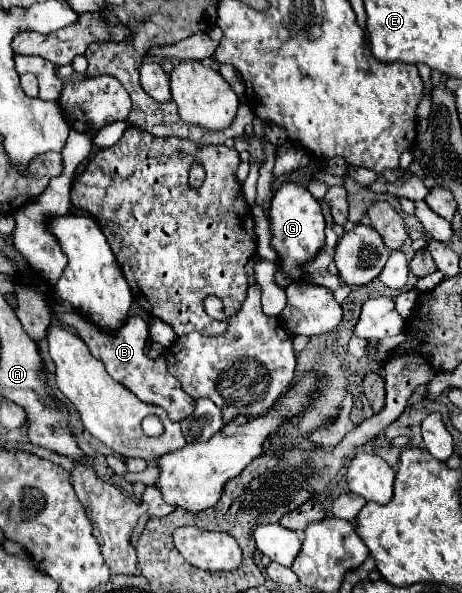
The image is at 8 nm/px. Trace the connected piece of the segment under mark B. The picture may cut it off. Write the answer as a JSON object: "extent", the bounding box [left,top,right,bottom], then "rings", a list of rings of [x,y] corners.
{"extent":[55,312,195,422],"rings":[[[59,312],[59,314],[55,314],[55,318],[61,324],[67,324],[69,328],[73,328],[87,342],[87,346],[91,348],[91,354],[105,364],[109,376],[113,376],[117,382],[127,386],[141,402],[157,404],[157,406],[165,408],[173,422],[181,422],[187,416],[191,416],[191,412],[195,410],[195,398],[185,394],[179,388],[177,380],[173,376],[169,376],[167,360],[163,356],[153,360],[145,354],[145,346],[149,342],[149,328],[147,328],[145,318],[131,316],[125,320],[123,328],[119,328],[115,332],[101,330],[97,324],[91,324],[91,320],[87,320],[81,312]]]}

